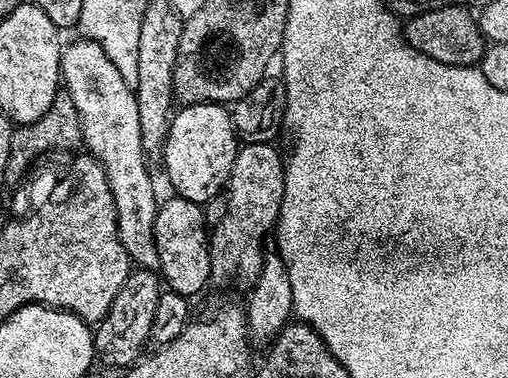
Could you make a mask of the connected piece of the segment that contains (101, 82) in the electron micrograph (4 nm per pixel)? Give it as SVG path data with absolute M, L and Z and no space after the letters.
M89 40L74 42L62 51L61 85L72 96L82 125L82 146L94 155L104 168L114 203L118 209L118 235L131 263L143 270L157 271L160 256L156 252L154 221L160 198L154 195L151 167L146 161L140 140L140 112L134 88L127 84L116 64L108 60L104 48Z

